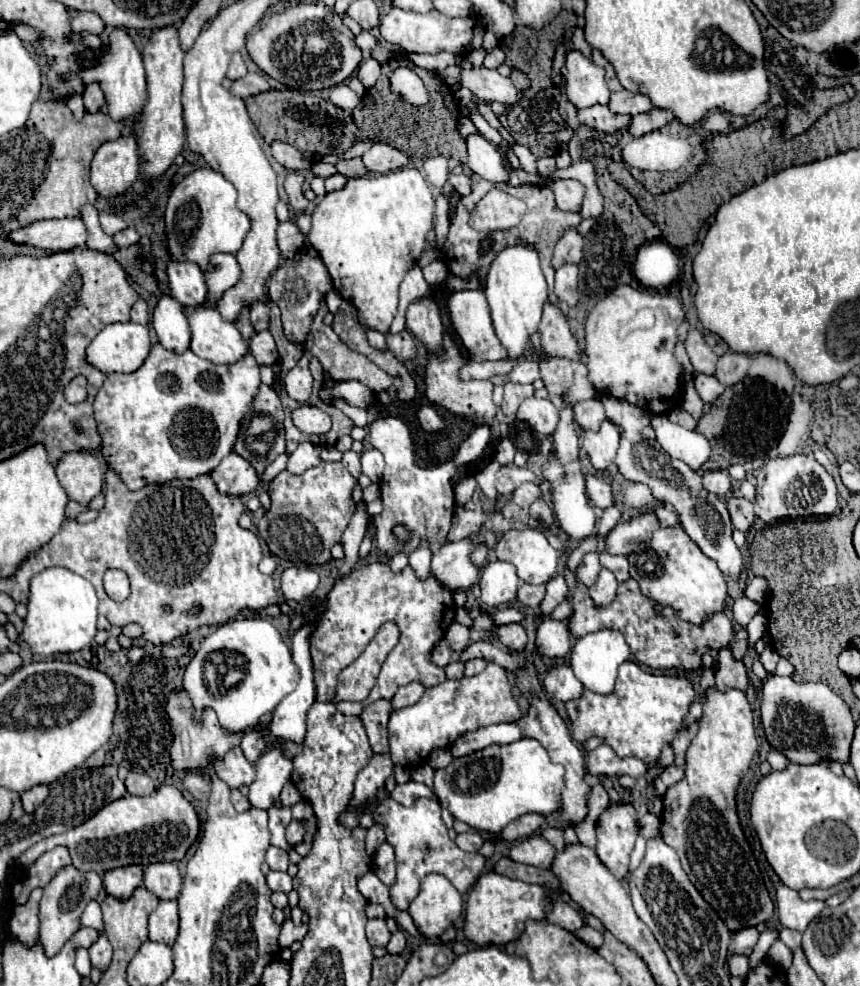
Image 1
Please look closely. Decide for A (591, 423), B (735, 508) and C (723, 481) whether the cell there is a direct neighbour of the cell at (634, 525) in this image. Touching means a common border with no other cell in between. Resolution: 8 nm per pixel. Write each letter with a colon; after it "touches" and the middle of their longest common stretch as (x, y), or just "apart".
A: apart
B: apart
C: apart

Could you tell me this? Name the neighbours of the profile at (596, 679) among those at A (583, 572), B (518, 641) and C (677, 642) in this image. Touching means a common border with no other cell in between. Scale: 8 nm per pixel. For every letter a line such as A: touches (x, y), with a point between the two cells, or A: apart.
A: apart
B: apart
C: touches (612, 629)

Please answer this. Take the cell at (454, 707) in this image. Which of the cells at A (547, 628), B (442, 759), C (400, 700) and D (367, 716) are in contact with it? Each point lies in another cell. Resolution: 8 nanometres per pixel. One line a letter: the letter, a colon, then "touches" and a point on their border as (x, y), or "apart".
A: apart
B: touches (435, 749)
C: touches (410, 705)
D: touches (387, 731)

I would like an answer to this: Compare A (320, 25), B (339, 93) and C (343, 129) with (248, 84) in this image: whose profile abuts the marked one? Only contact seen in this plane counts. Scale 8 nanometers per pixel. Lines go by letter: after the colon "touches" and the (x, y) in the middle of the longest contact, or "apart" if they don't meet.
A: touches (264, 74)
B: apart
C: touches (258, 93)

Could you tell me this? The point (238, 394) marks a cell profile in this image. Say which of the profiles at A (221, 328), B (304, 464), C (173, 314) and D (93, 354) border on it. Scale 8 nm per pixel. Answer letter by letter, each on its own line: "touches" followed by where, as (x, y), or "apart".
A: touches (213, 361)
B: apart
C: touches (172, 351)
D: touches (135, 369)

